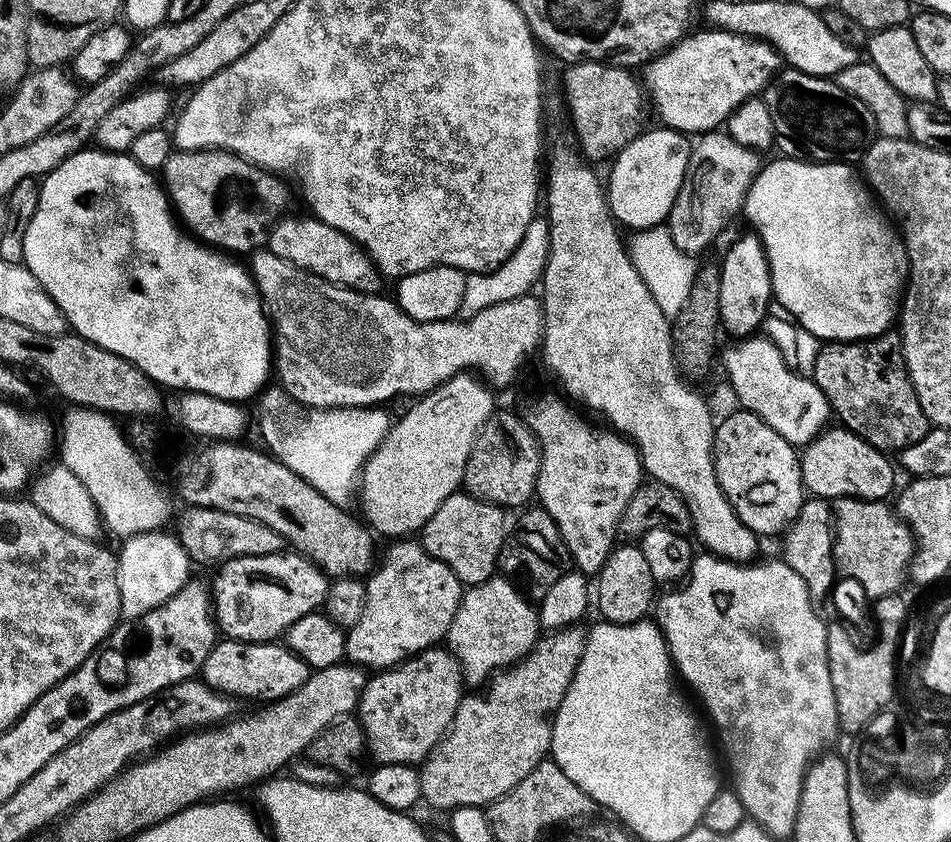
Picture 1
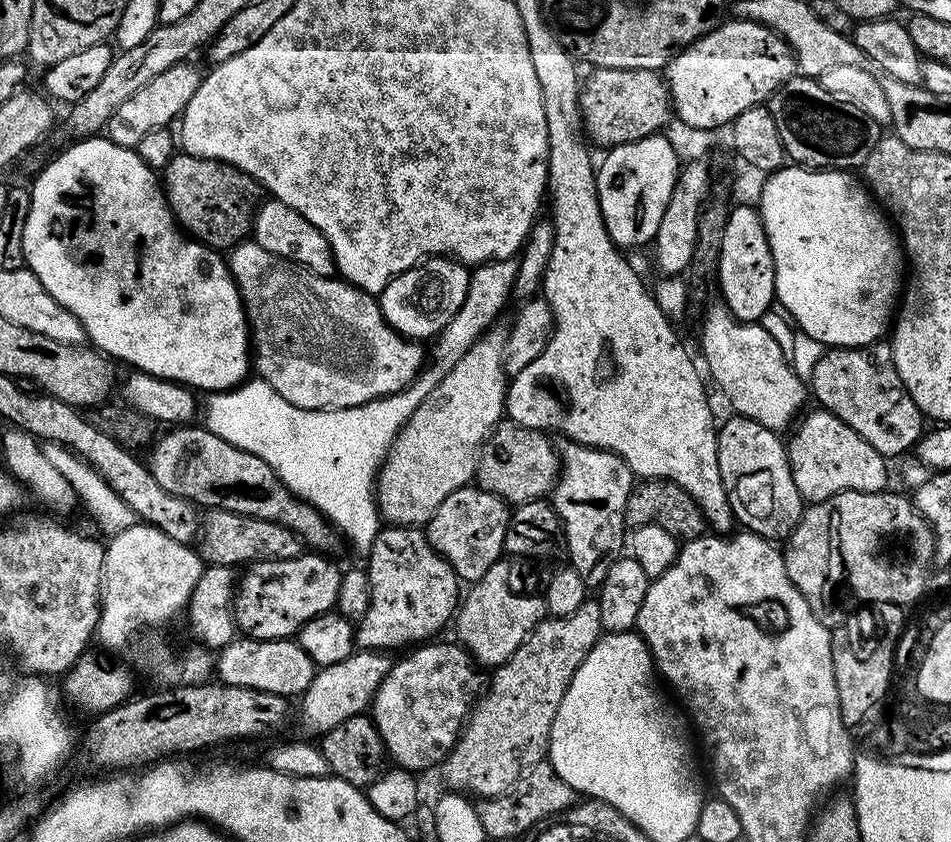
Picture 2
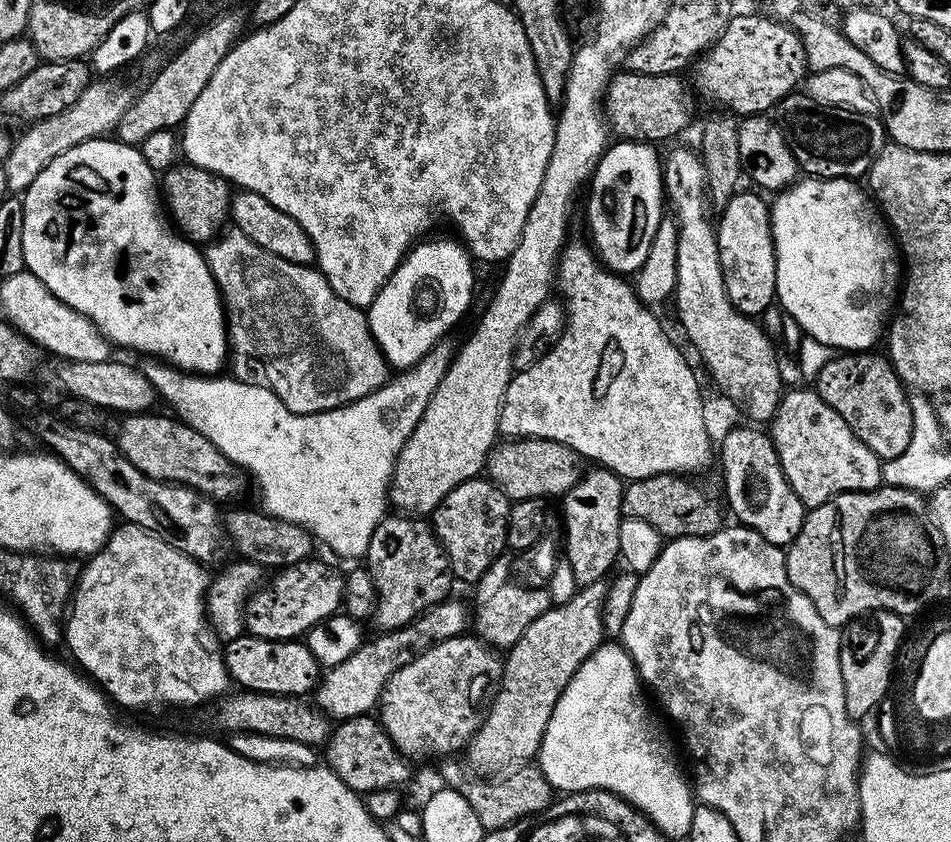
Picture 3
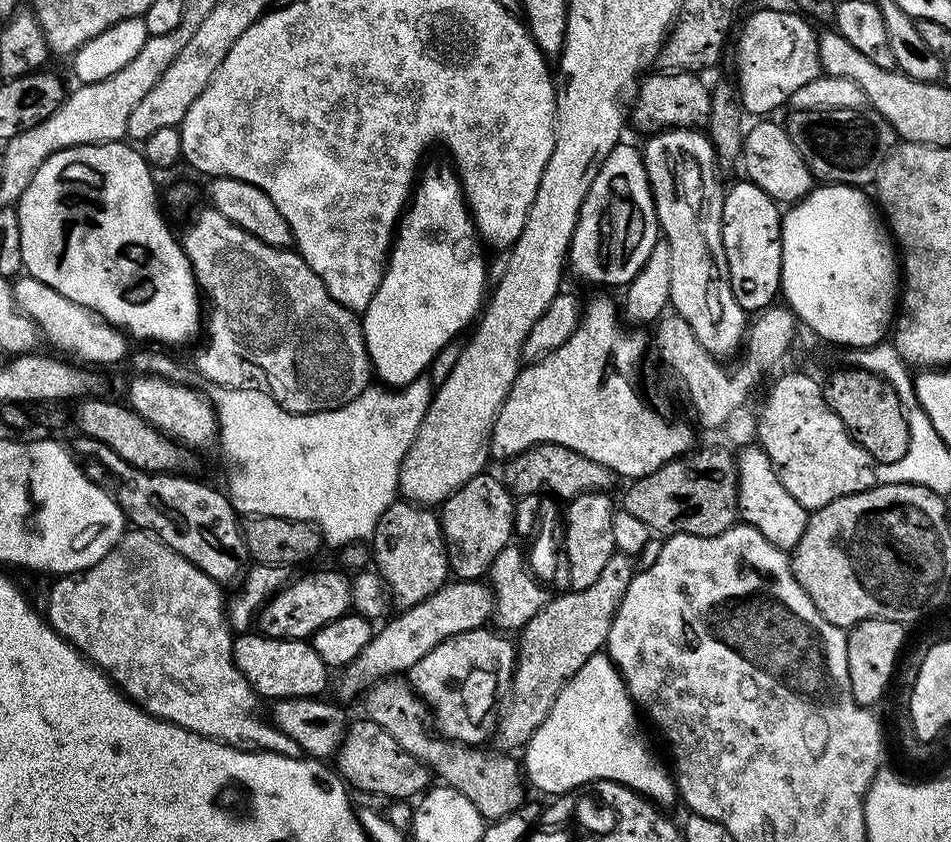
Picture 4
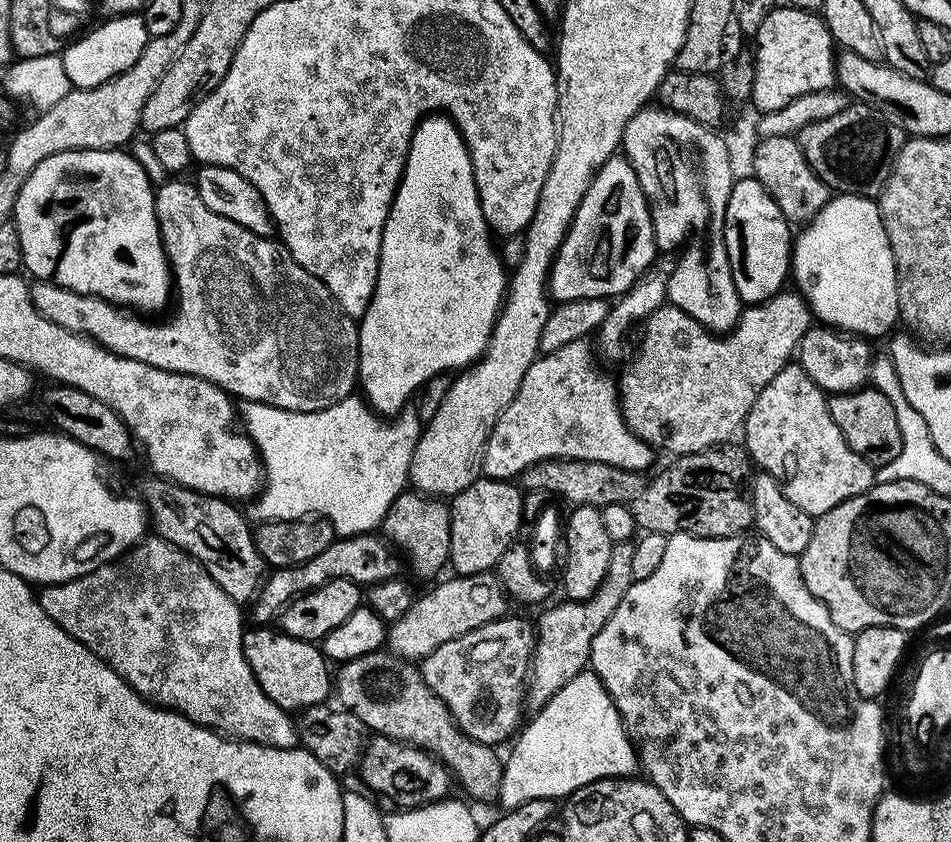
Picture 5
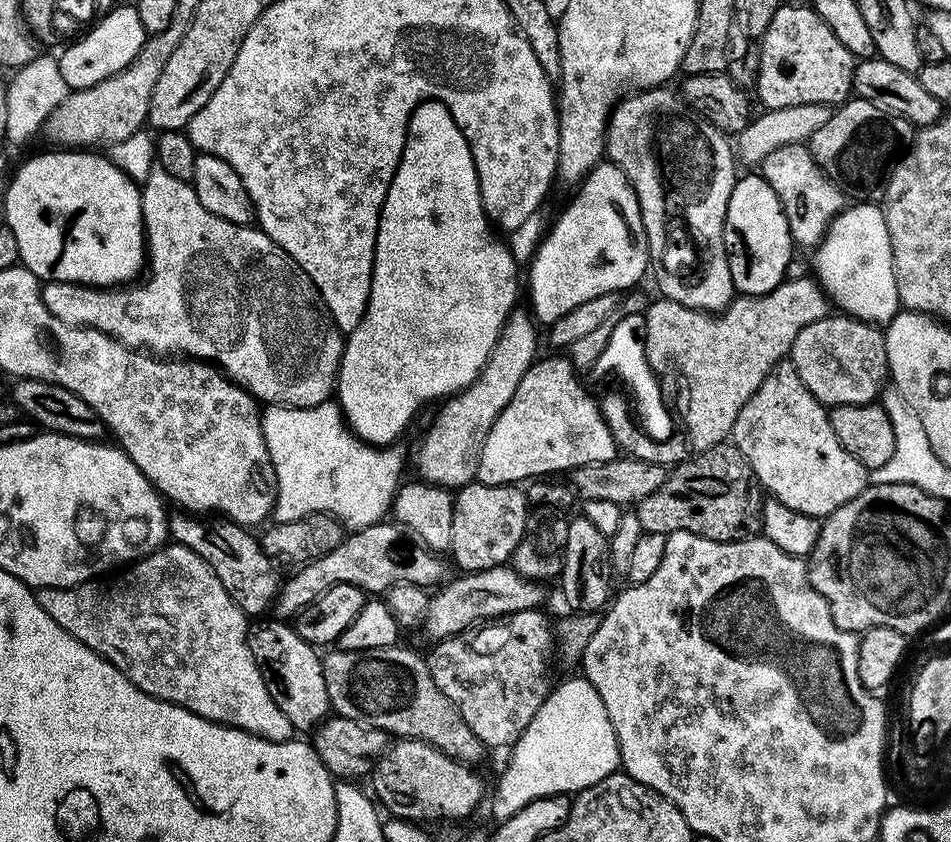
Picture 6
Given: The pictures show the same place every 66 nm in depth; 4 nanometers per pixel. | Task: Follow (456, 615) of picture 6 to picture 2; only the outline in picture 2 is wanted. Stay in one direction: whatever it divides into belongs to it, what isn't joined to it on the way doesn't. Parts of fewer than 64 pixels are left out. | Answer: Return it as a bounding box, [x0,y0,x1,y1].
[300,650,393,738]

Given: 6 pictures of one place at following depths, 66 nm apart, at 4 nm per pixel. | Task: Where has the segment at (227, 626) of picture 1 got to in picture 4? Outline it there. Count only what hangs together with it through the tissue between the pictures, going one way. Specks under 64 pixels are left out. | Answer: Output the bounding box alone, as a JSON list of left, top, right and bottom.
[259,571,352,640]

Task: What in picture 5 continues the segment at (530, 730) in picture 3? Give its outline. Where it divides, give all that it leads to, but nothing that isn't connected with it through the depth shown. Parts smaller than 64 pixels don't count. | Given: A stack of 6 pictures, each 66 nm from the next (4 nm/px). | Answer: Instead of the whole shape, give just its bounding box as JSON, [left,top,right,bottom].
[526,543,637,710]

